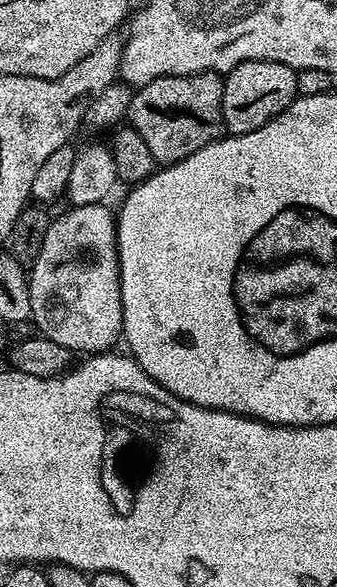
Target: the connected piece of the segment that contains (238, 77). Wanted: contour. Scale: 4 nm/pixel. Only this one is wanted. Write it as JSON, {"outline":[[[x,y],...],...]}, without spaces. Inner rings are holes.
{"outline":[[[244,61],[236,65],[231,71],[225,72],[222,81],[222,127],[231,135],[243,135],[260,129],[268,121],[272,121],[288,105],[292,105],[299,98],[296,89],[298,72],[288,65],[280,65],[276,61]]]}

